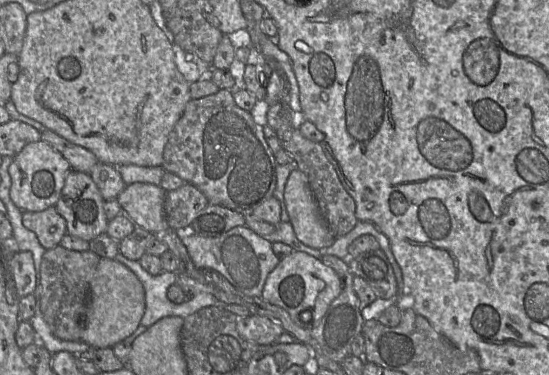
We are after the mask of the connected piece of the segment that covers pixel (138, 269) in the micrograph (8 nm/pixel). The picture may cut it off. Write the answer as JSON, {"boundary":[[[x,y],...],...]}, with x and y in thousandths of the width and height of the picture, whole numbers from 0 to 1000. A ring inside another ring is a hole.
{"boundary":[[[219,675],[208,691],[242,723],[262,763],[264,832],[255,867],[271,872],[306,843],[339,848],[366,821],[395,816],[397,797],[379,776],[341,792],[332,808],[317,808],[306,792],[306,771],[321,755],[322,725],[297,723],[290,733],[277,733],[250,693],[237,693]]]}

